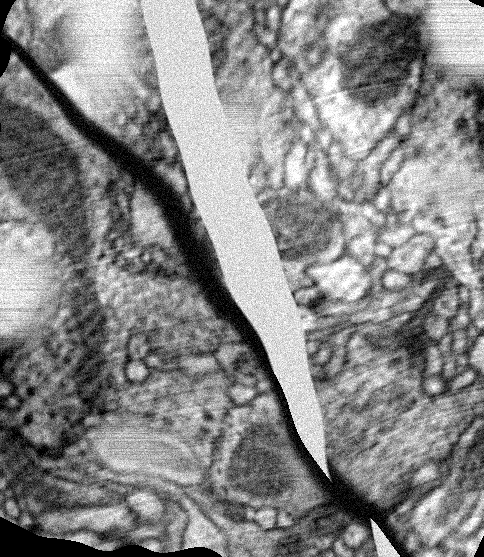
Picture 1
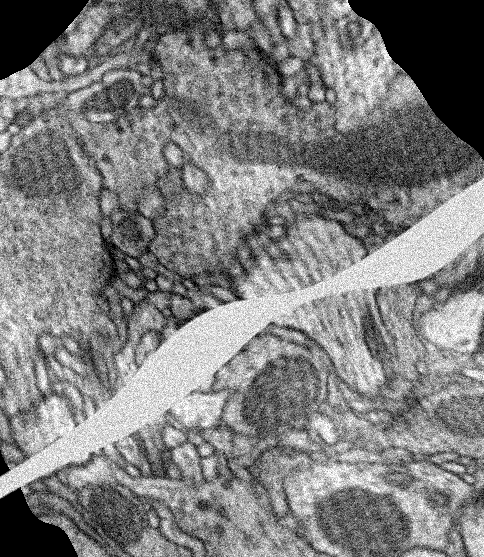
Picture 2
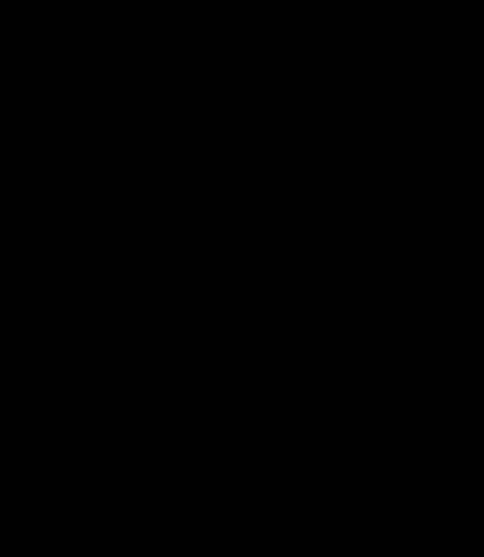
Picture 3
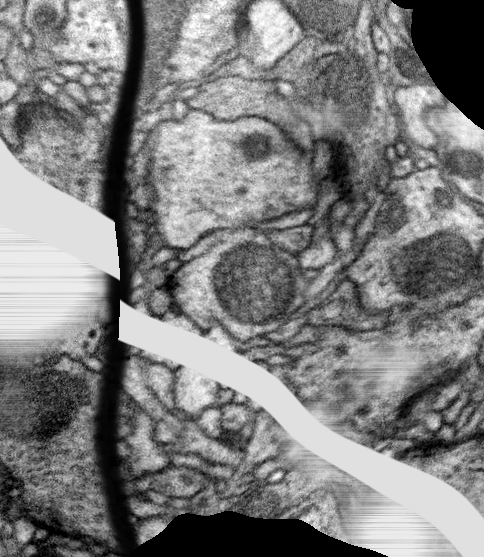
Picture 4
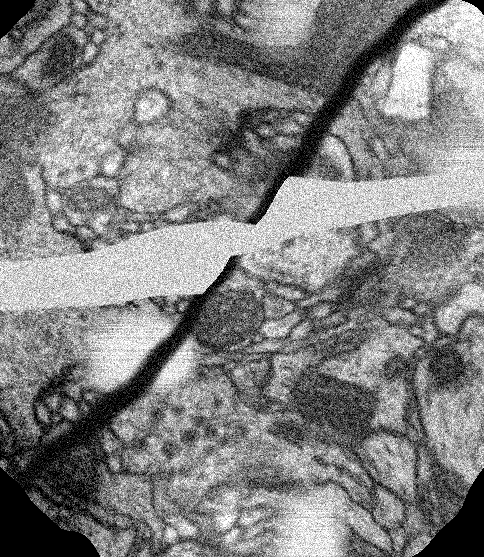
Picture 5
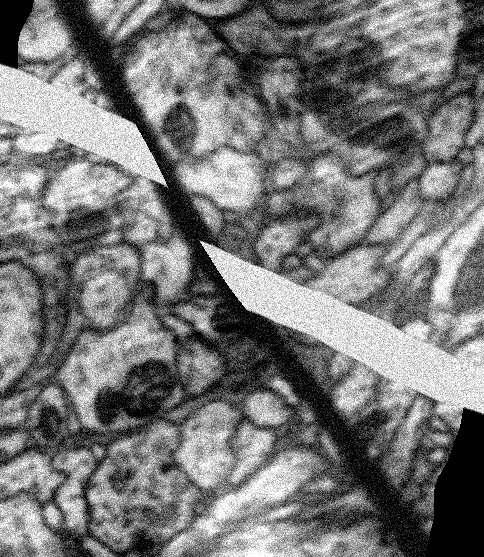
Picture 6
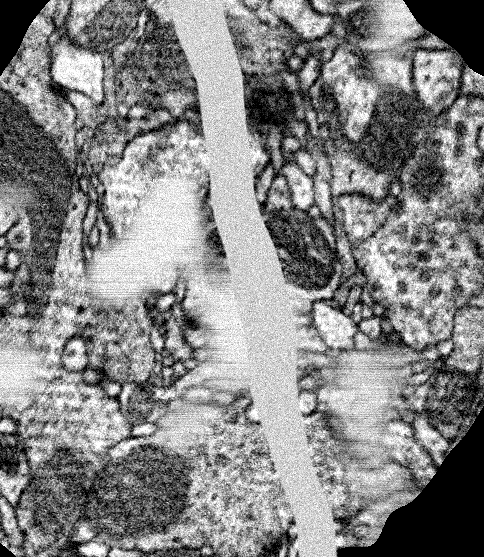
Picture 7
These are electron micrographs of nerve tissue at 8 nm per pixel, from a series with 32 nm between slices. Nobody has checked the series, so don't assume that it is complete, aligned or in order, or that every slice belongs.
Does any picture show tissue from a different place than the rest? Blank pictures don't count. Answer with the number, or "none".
6

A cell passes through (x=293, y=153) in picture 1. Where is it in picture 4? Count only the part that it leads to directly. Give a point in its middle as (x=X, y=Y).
(x=322, y=249)

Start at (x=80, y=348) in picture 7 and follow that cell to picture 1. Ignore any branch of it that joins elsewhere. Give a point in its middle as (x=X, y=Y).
(x=137, y=347)

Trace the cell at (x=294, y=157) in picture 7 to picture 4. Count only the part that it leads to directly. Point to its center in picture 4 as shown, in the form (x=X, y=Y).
(x=344, y=237)

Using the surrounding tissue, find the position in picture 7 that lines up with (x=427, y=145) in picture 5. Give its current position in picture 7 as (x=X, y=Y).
(x=115, y=57)

